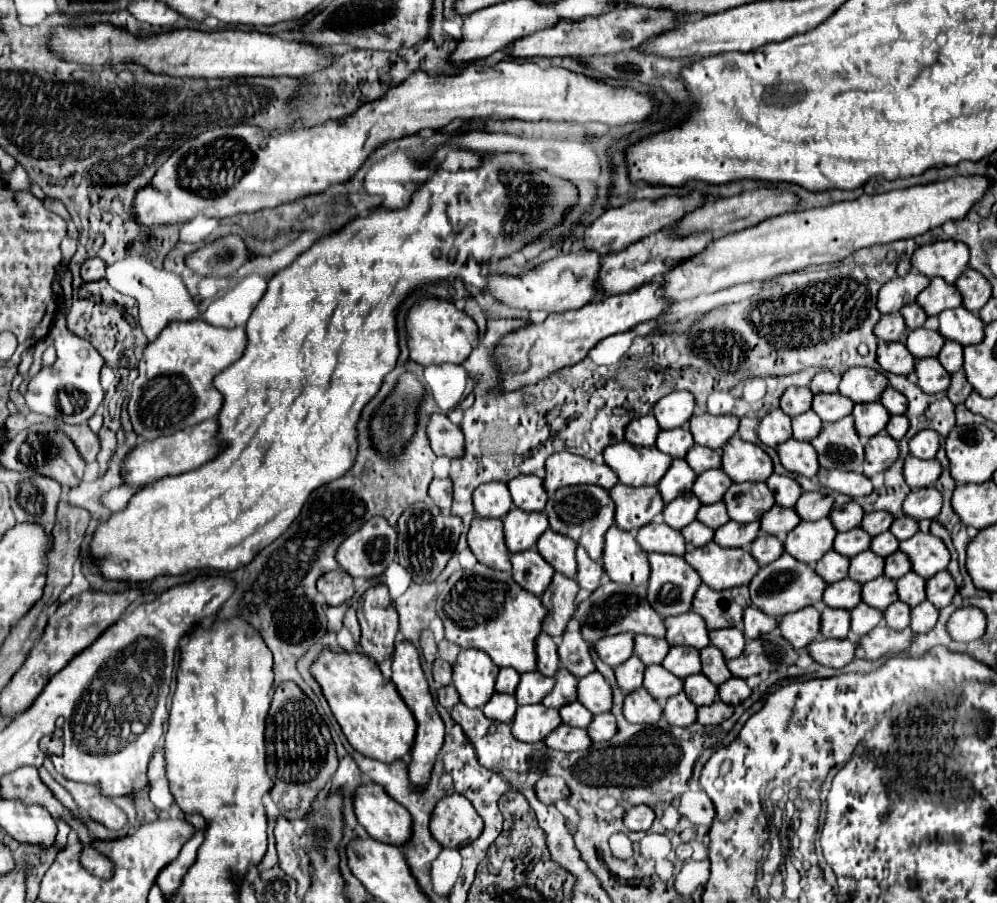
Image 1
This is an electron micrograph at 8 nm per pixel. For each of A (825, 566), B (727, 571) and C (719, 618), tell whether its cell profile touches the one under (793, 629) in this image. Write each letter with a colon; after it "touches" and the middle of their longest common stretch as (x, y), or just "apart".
A: apart
B: apart
C: apart

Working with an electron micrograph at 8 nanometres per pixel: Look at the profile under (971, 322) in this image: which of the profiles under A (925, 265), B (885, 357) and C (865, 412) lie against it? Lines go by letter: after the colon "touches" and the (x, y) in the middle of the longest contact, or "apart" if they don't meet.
A: apart
B: apart
C: apart

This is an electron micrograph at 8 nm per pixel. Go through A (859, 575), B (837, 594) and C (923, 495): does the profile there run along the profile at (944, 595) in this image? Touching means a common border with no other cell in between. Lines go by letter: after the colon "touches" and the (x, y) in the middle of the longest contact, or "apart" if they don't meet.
A: apart
B: apart
C: apart

